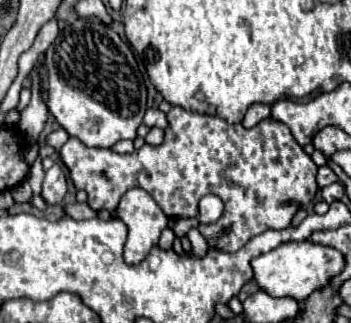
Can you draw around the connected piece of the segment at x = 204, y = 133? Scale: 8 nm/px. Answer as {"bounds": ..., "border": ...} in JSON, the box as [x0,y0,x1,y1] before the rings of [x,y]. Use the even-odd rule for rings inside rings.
{"bounds":[60,107,318,251],"border":[[[172,107],[168,111],[170,127],[164,131],[164,143],[160,147],[144,145],[134,153],[116,153],[112,149],[90,149],[82,145],[76,137],[70,137],[60,147],[60,157],[70,171],[72,183],[76,189],[84,189],[88,193],[88,205],[96,211],[108,209],[114,211],[120,197],[130,187],[146,189],[162,211],[168,217],[198,217],[198,201],[214,193],[224,203],[222,217],[212,225],[198,225],[198,231],[208,241],[208,245],[218,245],[222,251],[236,251],[252,237],[260,235],[266,229],[286,229],[294,217],[294,213],[310,203],[318,191],[316,185],[316,163],[312,157],[294,141],[290,129],[286,125],[278,125],[278,121],[264,119],[252,129],[244,129],[242,123],[226,123],[222,117],[216,115],[200,115],[184,111],[182,107]]]}

